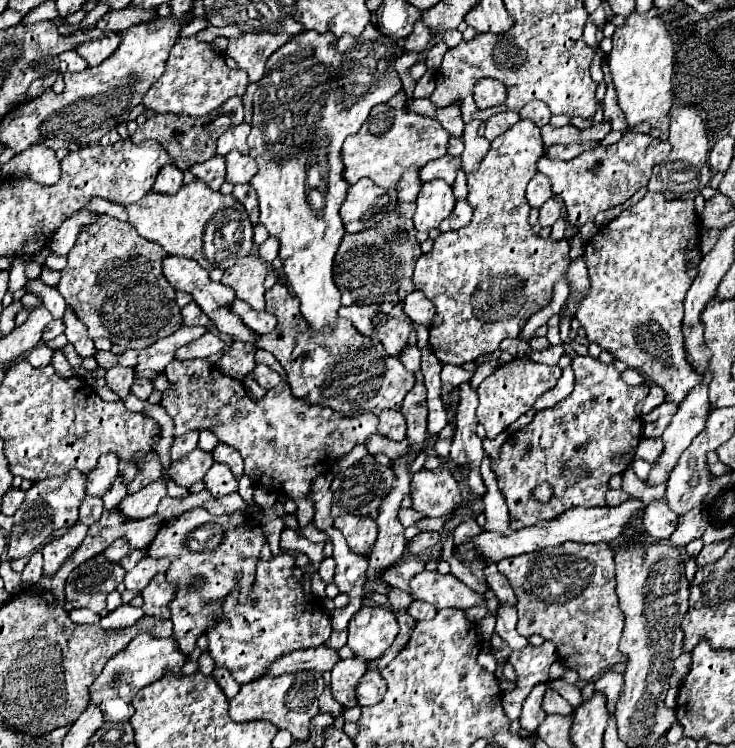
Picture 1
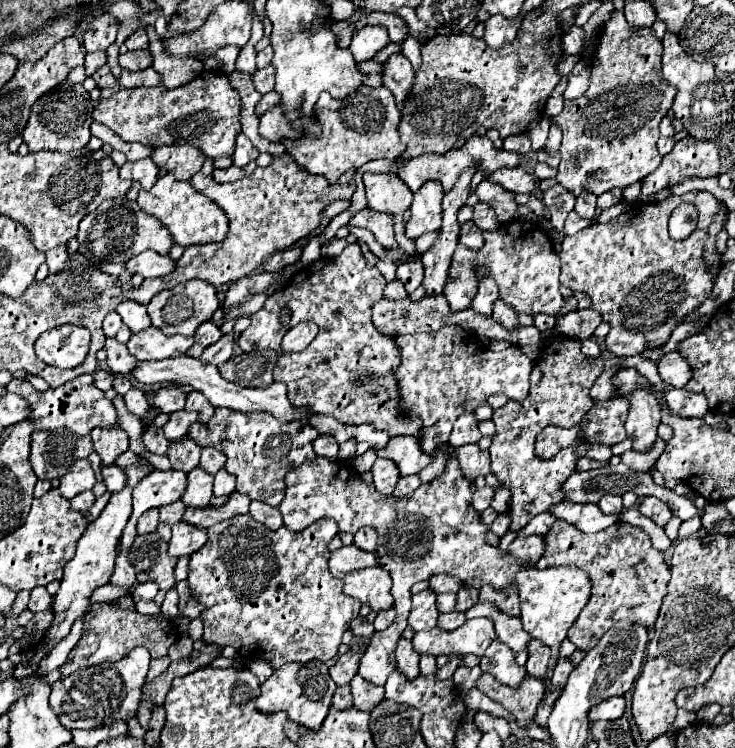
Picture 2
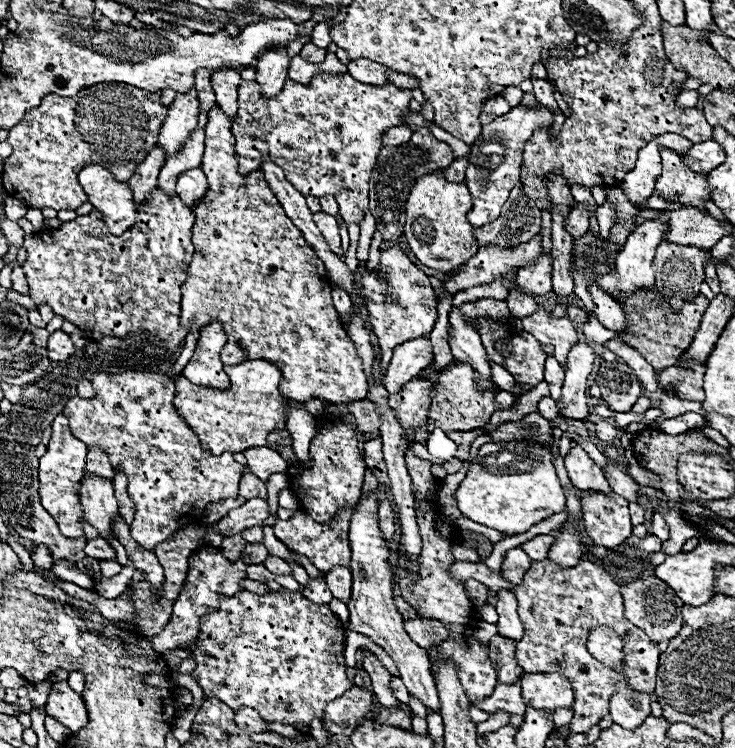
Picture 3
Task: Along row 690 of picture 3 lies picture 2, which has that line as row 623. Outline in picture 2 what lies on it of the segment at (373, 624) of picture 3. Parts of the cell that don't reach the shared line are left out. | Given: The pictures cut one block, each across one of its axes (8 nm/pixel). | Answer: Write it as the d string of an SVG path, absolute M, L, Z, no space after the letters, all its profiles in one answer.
M422 590L412 596L412 610L408 624L420 632L420 630L430 630L436 626L440 612L436 608L436 592L434 590Z

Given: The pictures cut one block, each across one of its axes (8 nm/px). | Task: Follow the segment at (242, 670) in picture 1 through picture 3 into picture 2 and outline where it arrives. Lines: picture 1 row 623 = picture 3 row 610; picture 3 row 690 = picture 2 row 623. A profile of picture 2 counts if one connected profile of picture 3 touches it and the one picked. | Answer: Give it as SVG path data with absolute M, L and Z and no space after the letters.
M250 514L234 516L226 522L208 528L208 542L190 556L188 586L206 610L202 620L206 626L204 642L234 646L244 660L262 658L274 668L288 662L306 664L310 660L328 662L336 656L346 624L358 616L360 600L354 600L342 592L342 580L328 572L328 542L338 534L338 524L330 518L322 518L310 524L302 532L290 532L284 526L276 532L256 522Z

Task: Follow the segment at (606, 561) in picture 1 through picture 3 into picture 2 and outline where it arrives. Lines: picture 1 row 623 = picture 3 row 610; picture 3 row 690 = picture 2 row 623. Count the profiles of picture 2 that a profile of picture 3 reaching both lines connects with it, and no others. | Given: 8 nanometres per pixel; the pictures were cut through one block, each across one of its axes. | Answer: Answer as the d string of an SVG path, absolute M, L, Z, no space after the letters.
M558 520L546 534L546 552L538 566L578 566L592 580L592 596L570 630L570 642L580 650L590 650L618 620L632 620L654 626L658 610L670 582L670 568L664 552L652 546L652 540L640 528L618 522L608 530L584 534L576 526Z

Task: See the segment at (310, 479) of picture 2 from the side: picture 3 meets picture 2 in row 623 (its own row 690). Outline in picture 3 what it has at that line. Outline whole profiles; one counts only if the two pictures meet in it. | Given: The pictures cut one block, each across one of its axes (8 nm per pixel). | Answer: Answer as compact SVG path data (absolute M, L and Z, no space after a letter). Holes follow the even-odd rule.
M536 672L522 676L524 704L538 710L556 710L574 706L570 680L560 672ZM392 678L390 686L392 686L394 696L396 696L400 702L404 702L404 704L408 704L408 702L410 702L410 694L408 694L408 690L406 690L406 686L402 684L402 680L400 680L400 678Z

